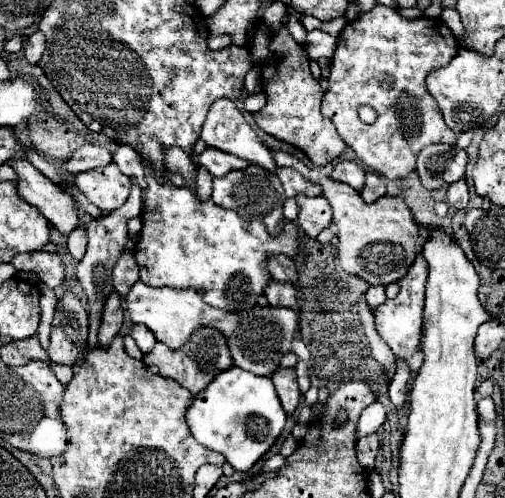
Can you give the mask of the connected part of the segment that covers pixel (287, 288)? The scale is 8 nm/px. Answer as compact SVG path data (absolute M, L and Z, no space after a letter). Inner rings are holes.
M269 279L269 285L265 287L265 297L269 301L269 305L275 305L275 307L293 307L295 311L297 309L297 299L295 299L295 289L291 283L281 283L277 279Z

